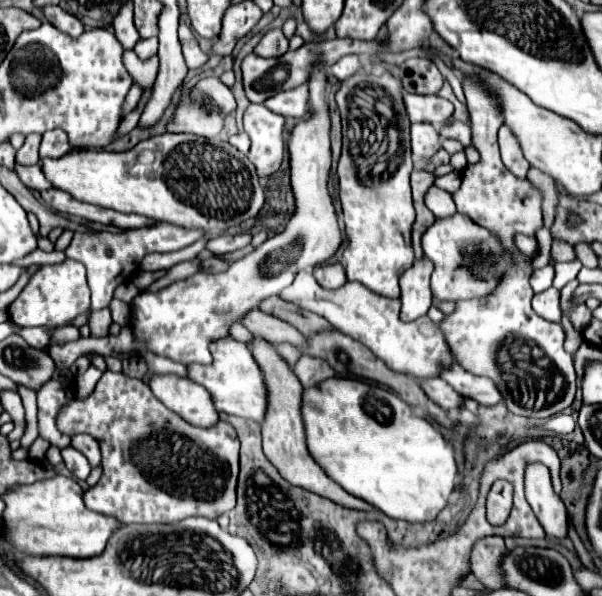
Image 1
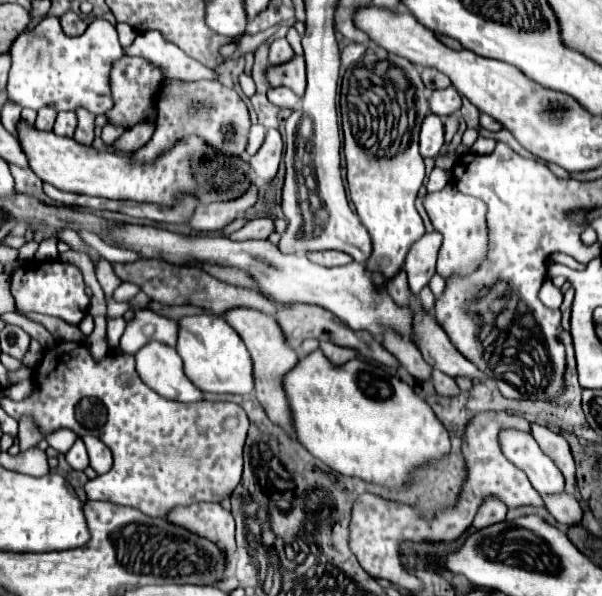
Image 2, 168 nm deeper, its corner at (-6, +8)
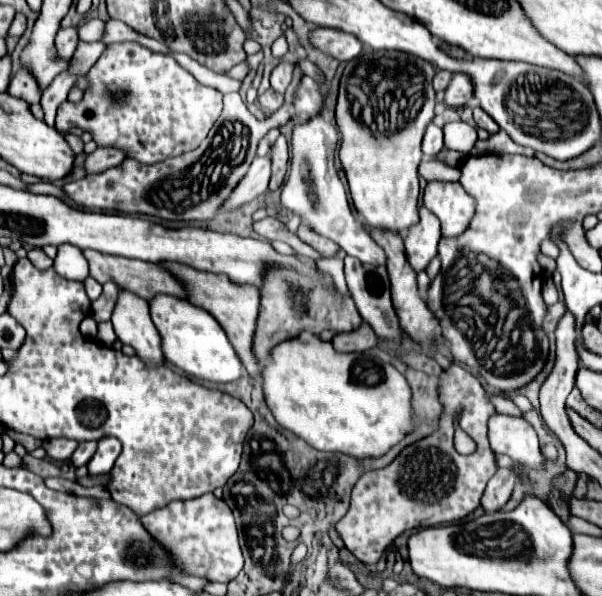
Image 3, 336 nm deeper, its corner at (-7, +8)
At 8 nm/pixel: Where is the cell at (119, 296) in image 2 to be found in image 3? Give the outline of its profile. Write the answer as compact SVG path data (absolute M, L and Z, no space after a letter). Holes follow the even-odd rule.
M106 282L102 296L100 296L96 302L92 302L92 318L94 318L98 324L110 320L110 314L112 314L116 296L118 296L118 286L116 286L114 282Z

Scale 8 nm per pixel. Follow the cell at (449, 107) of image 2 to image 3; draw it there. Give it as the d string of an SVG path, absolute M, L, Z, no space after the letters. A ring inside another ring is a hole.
M456 72L450 86L444 92L444 102L452 108L460 108L460 106L466 106L472 98L474 98L472 78L468 78L468 74L464 72Z

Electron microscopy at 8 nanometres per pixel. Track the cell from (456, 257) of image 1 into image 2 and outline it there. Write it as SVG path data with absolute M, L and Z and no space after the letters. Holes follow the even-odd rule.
M449 182L441 192L425 196L425 210L433 222L433 228L443 236L439 250L437 272L447 280L451 276L465 278L473 274L481 262L487 258L489 250L489 228L485 222L485 204L479 198L463 196L453 182Z

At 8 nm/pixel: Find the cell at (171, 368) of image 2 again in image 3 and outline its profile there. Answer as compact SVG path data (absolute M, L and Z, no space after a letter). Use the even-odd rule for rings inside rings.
M120 288L112 312L112 324L118 340L130 344L146 364L164 364L160 336L150 320L146 300Z

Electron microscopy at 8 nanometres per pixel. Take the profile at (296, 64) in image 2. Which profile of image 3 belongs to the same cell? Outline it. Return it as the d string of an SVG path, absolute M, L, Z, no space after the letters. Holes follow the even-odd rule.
M302 76L300 88L296 90L296 116L302 122L308 122L310 118L314 118L316 114L322 112L324 108L324 96L320 92L320 86L310 78L310 76Z

